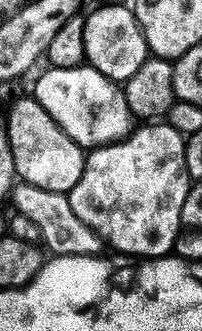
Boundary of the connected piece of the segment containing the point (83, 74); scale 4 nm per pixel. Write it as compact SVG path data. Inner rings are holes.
M88 63L75 67L45 67L31 89L38 103L75 139L75 143L88 151L98 145L110 145L129 136L135 128L131 107L127 107L124 88Z

